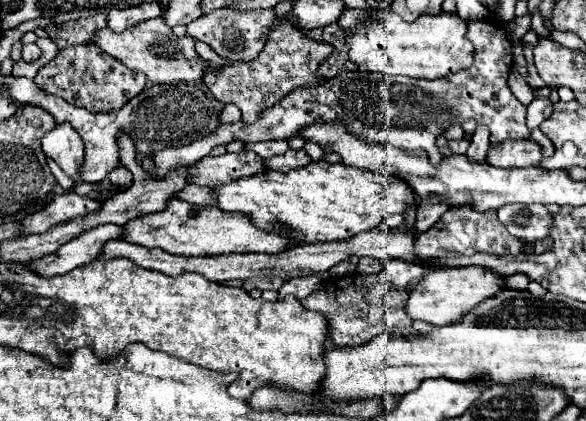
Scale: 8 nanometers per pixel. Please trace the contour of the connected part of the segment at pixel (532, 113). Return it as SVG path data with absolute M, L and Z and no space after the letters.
M537 96L527 108L527 126L535 128L553 114L553 102L547 96Z

